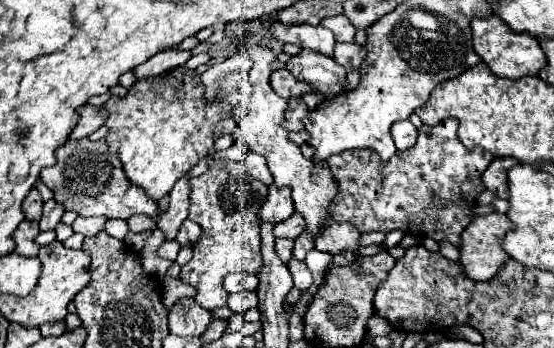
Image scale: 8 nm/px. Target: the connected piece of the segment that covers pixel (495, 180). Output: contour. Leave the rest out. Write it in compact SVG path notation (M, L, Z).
M495 158L483 172L483 184L499 198L507 198L507 170L517 164L515 158Z

